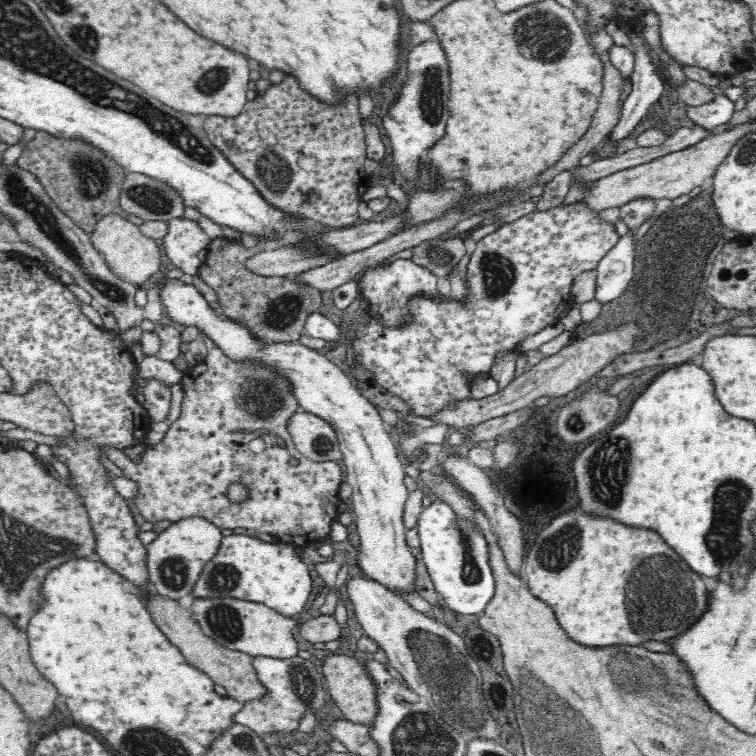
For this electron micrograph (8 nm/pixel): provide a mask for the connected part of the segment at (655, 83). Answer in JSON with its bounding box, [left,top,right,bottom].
[609,28,665,146]

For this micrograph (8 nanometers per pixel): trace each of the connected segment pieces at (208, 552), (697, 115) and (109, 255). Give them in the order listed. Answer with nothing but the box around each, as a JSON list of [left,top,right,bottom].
[[146,518,224,598],[684,95,734,135],[89,213,160,287]]

